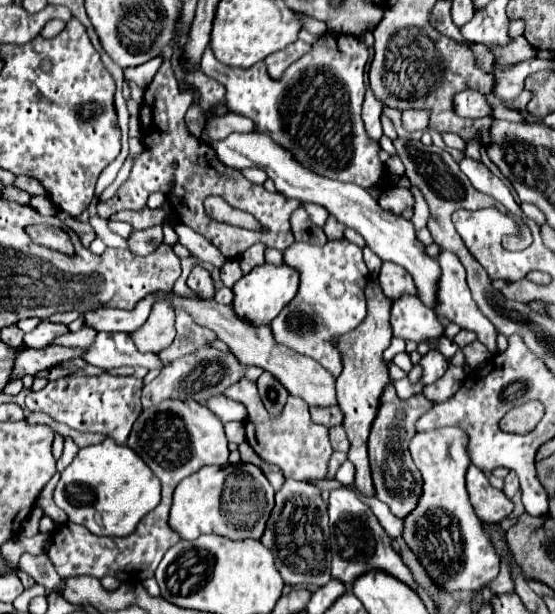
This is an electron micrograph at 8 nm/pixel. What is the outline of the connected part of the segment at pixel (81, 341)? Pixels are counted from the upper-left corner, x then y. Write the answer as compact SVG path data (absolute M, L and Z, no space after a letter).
M83 327L77 333L67 333L52 341L49 345L61 345L65 347L89 347L95 341L97 333L91 331L91 327Z

